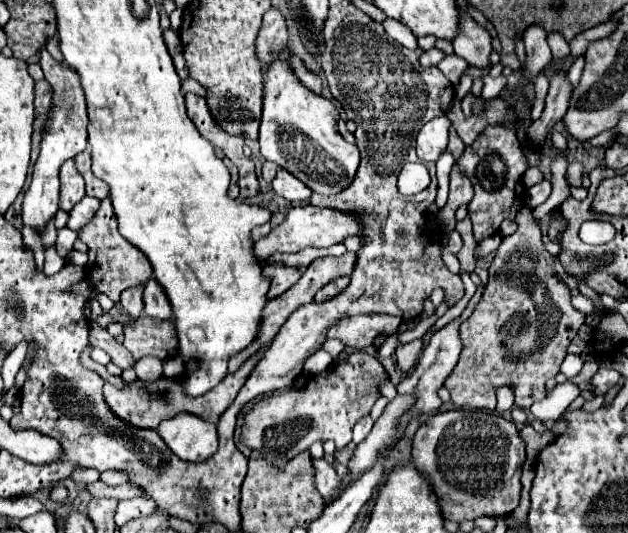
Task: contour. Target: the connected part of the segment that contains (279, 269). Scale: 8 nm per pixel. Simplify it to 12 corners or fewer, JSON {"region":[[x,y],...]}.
{"region":[[283,263],[267,265],[267,297],[275,299],[299,281],[301,271]]}

